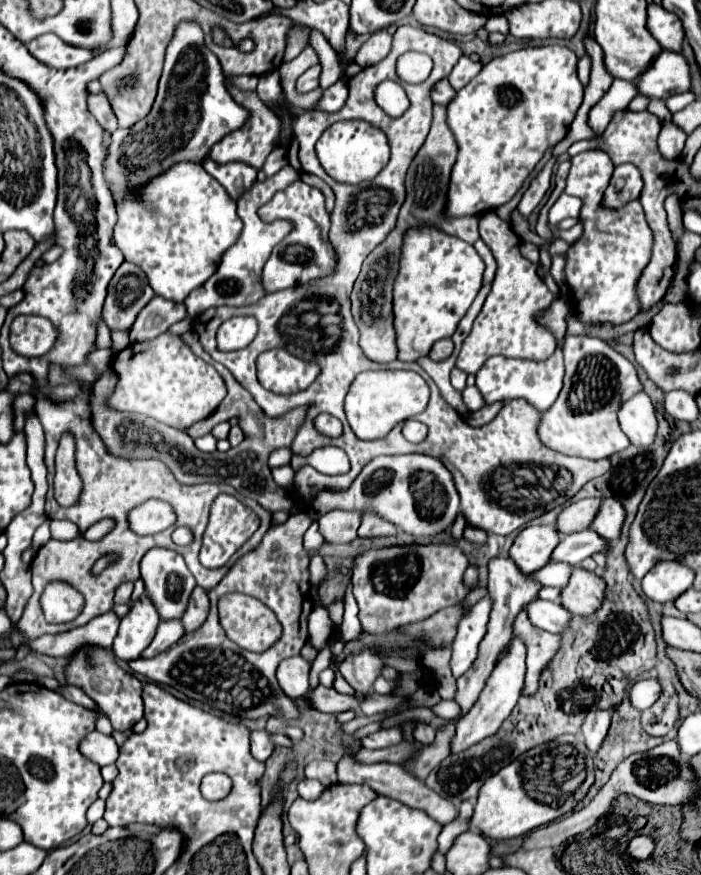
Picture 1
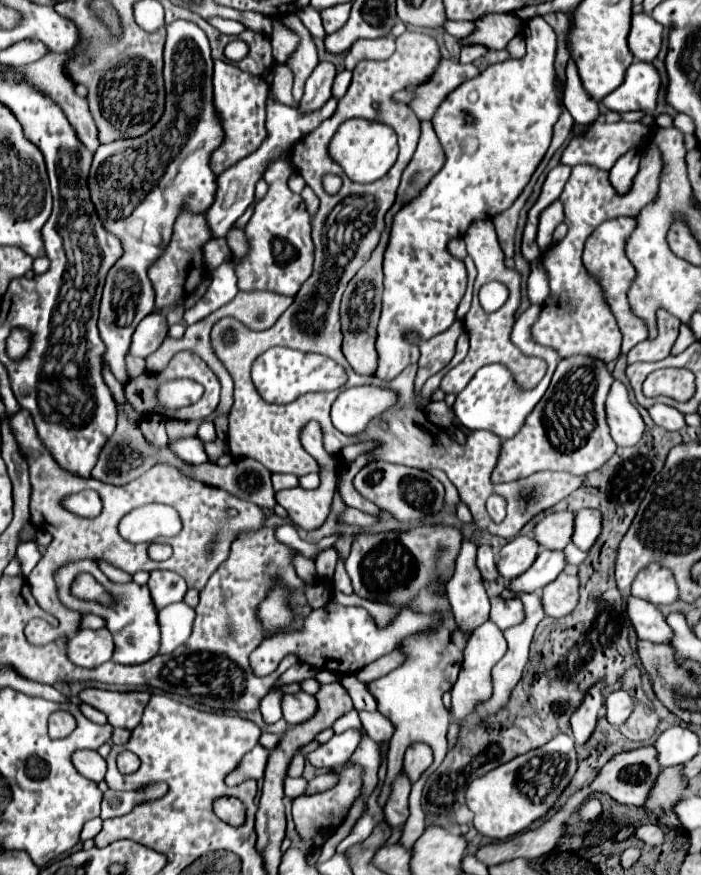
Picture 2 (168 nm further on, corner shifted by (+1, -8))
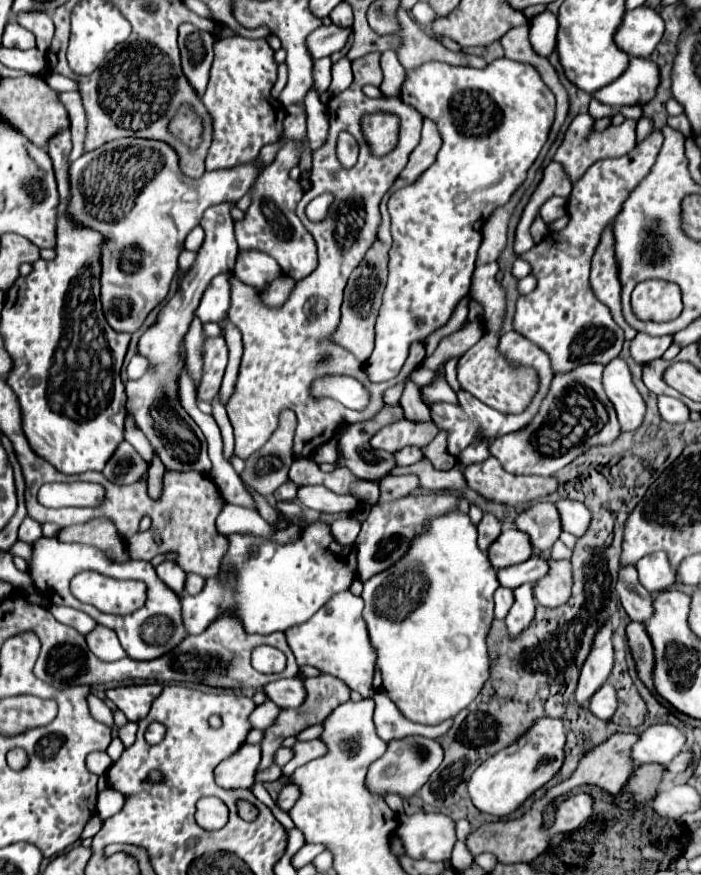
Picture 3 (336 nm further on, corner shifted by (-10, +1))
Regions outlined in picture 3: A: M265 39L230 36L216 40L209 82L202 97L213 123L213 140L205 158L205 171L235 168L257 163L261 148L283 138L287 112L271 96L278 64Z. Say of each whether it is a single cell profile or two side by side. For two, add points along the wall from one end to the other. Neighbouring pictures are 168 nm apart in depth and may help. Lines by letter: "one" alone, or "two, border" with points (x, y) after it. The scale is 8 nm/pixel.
A: one

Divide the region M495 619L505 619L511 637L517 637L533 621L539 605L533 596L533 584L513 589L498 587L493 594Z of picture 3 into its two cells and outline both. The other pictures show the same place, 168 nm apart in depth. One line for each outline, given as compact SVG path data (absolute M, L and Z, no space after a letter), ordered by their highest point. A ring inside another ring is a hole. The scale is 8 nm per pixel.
M525 583L512 589L514 602L505 624L511 637L517 637L533 621L536 607L539 605L533 596L533 584Z
M498 587L493 594L493 600L495 604L495 607L493 608L495 619L505 619L508 615L508 610L510 610L510 607L512 607L514 602L512 589Z

